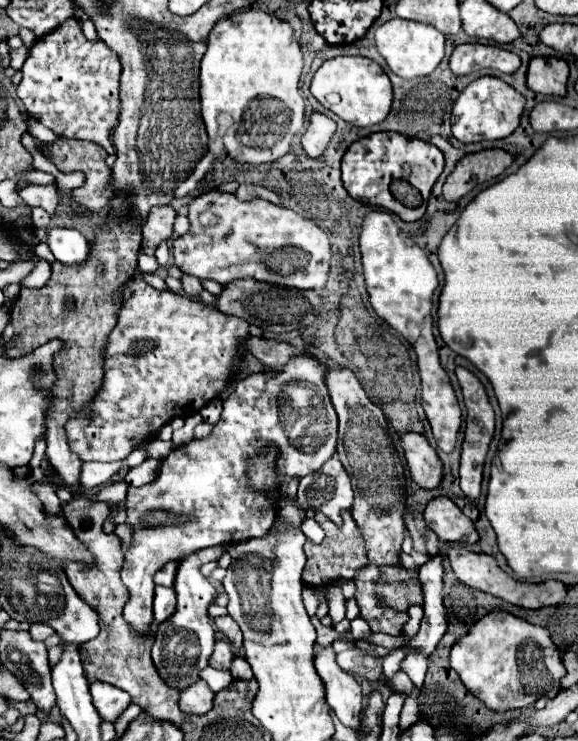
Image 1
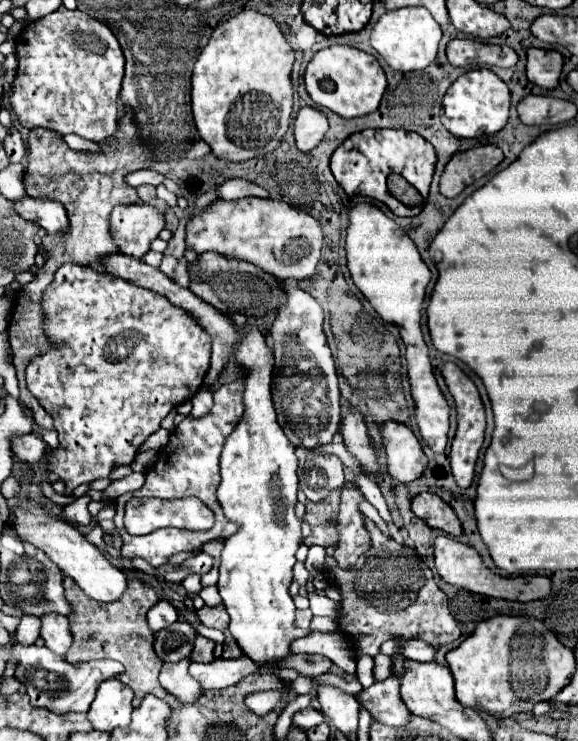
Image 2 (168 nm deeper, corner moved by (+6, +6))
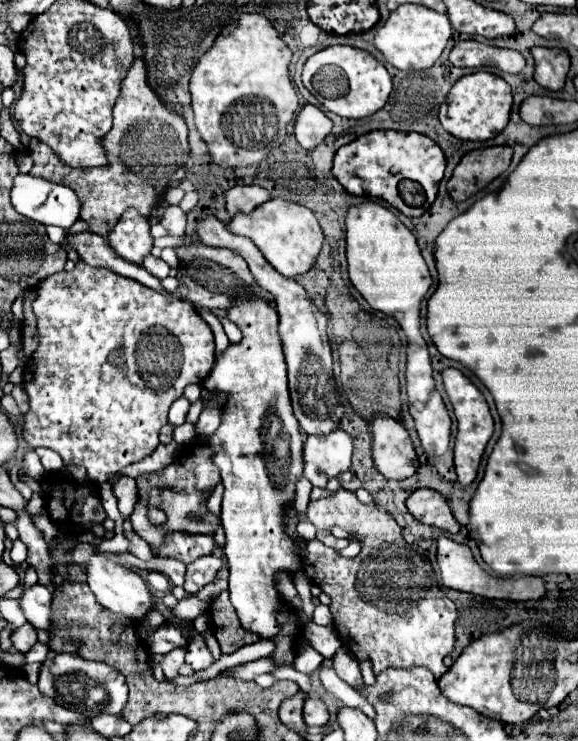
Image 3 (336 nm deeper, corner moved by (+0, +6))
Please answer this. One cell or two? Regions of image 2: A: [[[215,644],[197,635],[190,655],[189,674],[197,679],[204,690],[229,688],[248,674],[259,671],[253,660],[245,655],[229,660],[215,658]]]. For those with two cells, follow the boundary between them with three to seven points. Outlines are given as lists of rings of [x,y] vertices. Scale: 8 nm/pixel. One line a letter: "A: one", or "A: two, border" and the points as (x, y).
A: two, border (216, 658), (209, 662), (198, 662), (195, 659), (190, 660)

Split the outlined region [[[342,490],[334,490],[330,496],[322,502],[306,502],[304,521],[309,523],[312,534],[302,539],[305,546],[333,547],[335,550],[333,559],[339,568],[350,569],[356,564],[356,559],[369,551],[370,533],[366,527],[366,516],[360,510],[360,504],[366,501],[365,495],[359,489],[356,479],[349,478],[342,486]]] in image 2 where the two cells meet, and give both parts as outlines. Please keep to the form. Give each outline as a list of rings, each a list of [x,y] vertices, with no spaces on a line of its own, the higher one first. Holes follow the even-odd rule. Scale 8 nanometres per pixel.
[[[347,479],[342,488],[338,513],[338,544],[334,548],[333,559],[339,568],[350,569],[356,564],[356,559],[369,551],[370,533],[366,527],[366,516],[360,510],[360,504],[366,498],[356,479]]]
[[[334,490],[330,496],[322,502],[306,502],[304,521],[309,523],[312,528],[312,534],[302,539],[305,546],[323,546],[324,548],[335,548],[338,544],[338,513],[340,512],[340,490]]]

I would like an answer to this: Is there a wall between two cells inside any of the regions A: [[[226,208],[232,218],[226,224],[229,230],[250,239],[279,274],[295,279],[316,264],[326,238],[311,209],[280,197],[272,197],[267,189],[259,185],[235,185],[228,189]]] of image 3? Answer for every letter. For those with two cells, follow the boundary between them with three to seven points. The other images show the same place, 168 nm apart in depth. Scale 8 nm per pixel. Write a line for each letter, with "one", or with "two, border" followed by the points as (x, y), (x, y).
A: two, border (272, 197), (248, 213), (239, 212), (232, 219)

